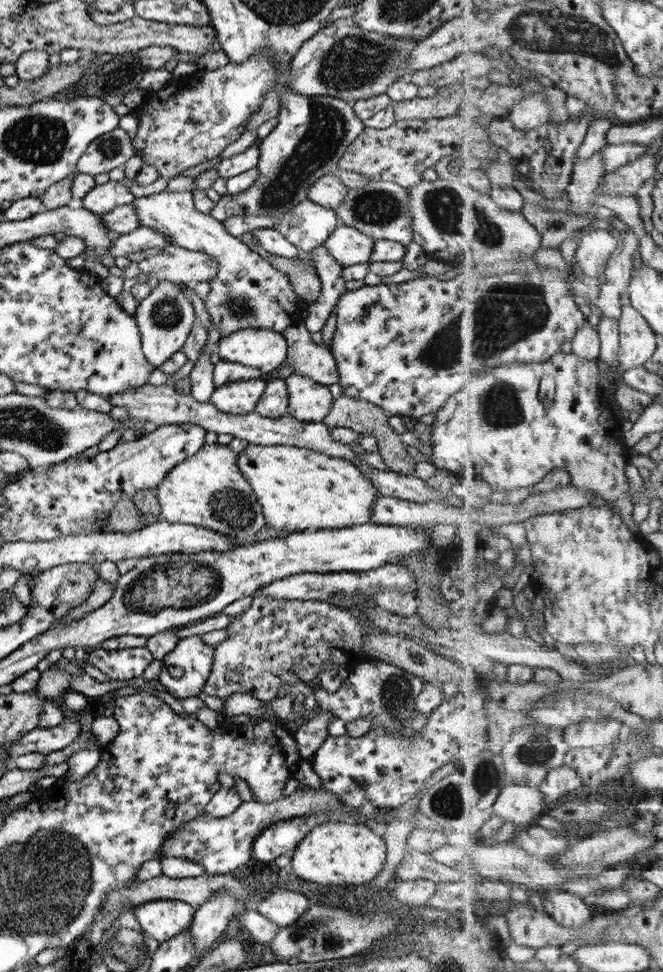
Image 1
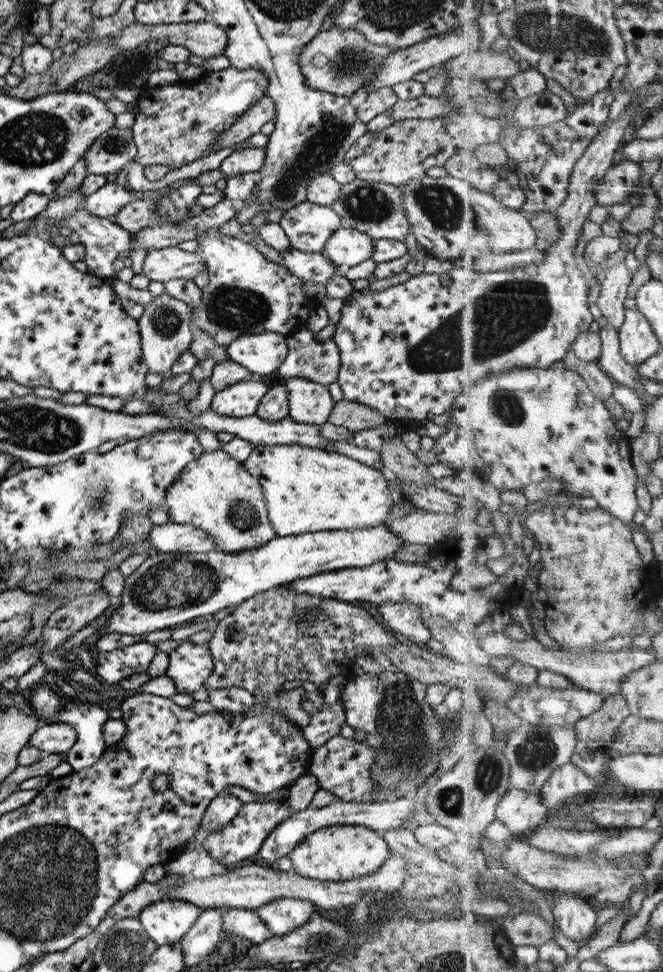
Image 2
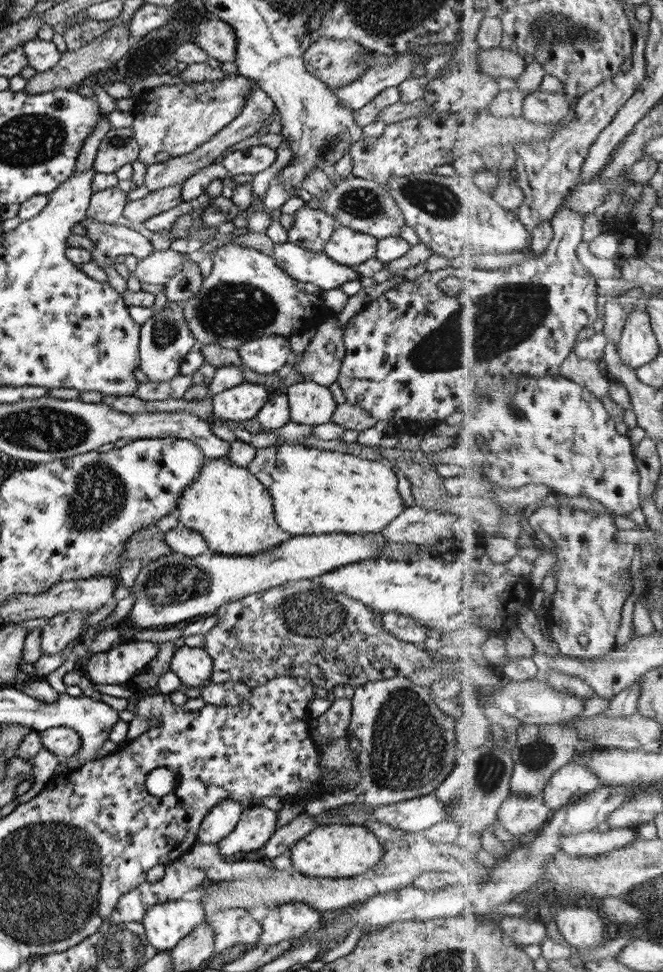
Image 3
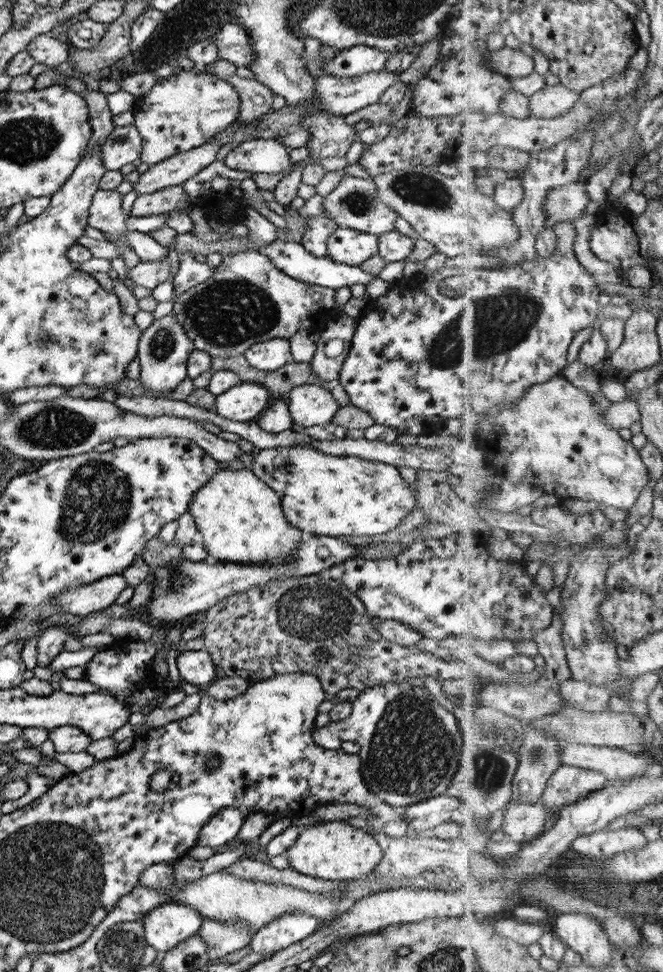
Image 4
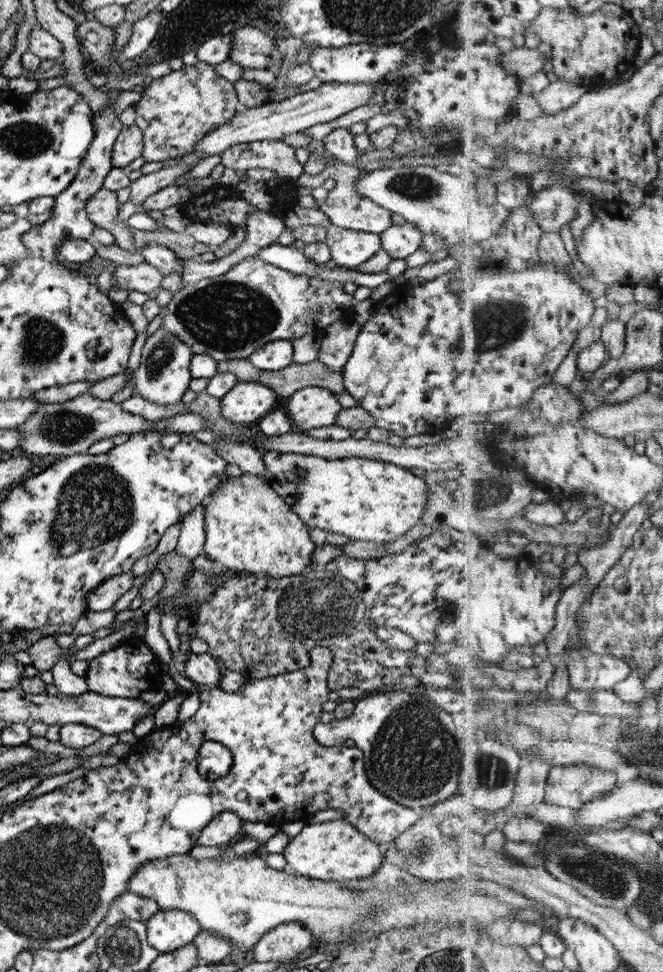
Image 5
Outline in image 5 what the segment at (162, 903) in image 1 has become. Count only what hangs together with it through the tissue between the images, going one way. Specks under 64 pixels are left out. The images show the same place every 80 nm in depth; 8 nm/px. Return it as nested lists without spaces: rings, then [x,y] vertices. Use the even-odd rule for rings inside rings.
[[[157,910],[144,925],[145,942],[160,953],[171,952],[191,943],[201,929],[196,918],[182,910]]]

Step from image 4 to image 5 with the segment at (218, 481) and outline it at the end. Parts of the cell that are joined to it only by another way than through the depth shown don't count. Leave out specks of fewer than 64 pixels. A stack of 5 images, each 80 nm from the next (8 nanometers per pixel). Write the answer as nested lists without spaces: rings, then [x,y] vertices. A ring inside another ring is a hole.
[[[247,473],[225,477],[215,485],[209,498],[201,502],[205,538],[202,552],[220,569],[237,573],[251,573],[256,576],[281,579],[299,575],[309,568],[311,553],[315,544],[309,539],[308,527],[288,508],[287,503],[261,477]]]

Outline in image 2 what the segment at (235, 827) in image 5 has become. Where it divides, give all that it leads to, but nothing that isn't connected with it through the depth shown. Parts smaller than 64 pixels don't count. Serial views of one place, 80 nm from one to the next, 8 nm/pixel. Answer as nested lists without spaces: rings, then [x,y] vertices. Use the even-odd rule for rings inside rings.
[[[228,792],[218,794],[204,808],[200,820],[201,828],[208,833],[219,830],[235,816],[241,805],[241,800]]]

